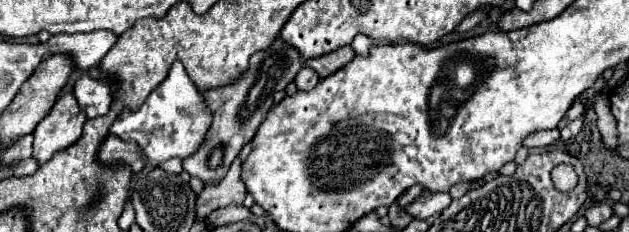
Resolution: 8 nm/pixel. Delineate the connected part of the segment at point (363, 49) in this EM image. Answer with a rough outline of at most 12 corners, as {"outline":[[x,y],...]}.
{"outline":[[357,35],[351,43],[357,55],[369,55],[373,39]]}

